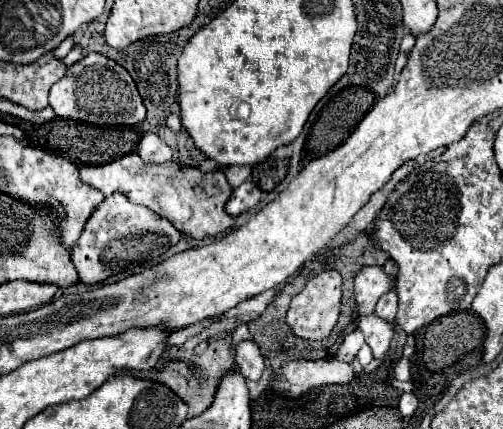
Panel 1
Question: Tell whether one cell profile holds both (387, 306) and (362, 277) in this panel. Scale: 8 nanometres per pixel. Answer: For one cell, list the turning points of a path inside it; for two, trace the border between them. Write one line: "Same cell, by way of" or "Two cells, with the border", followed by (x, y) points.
Two cells, with the border (373, 313), (373, 310), (375, 309), (377, 302), (385, 294), (392, 292), (392, 289), (395, 288)

